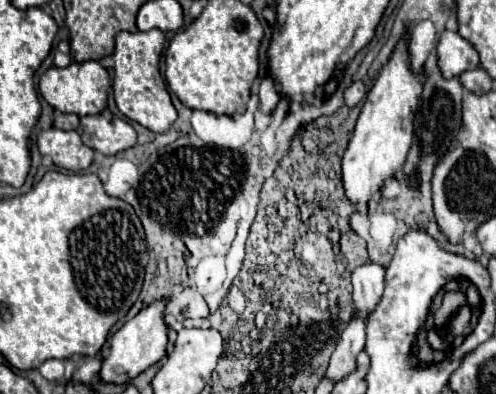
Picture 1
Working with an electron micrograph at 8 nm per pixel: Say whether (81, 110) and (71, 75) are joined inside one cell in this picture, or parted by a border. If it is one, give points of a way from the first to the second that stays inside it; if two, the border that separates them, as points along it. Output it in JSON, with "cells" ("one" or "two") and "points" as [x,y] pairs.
{"cells":"one","points":[[87,94]]}

